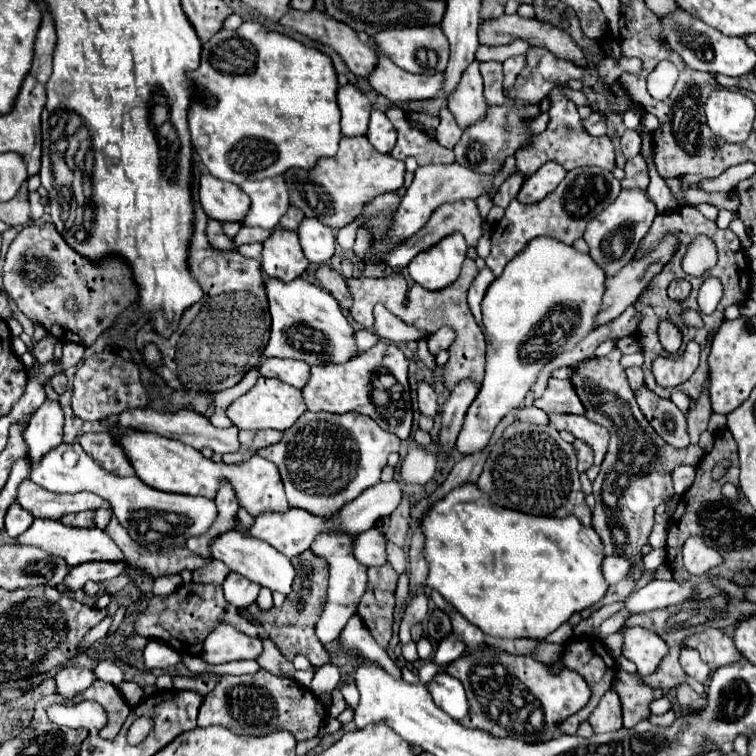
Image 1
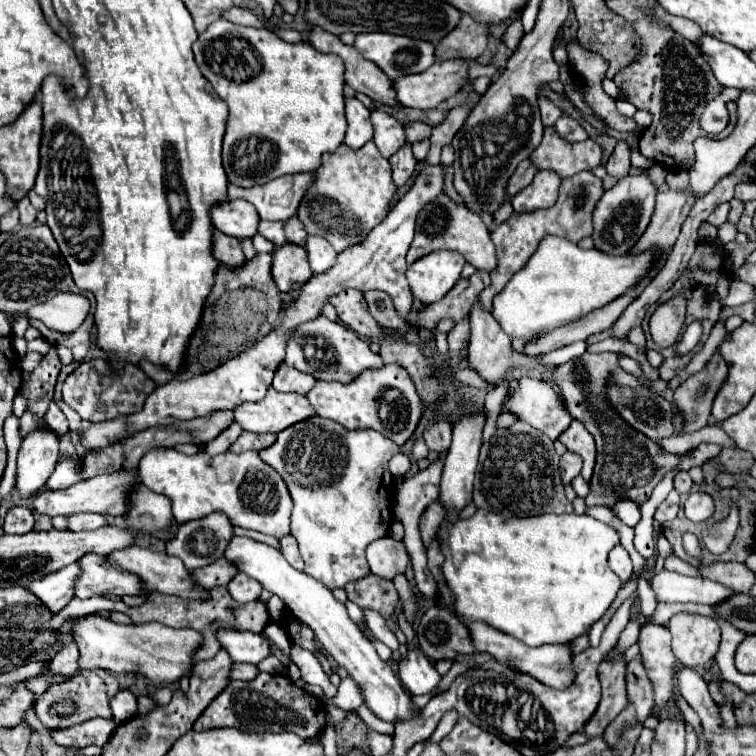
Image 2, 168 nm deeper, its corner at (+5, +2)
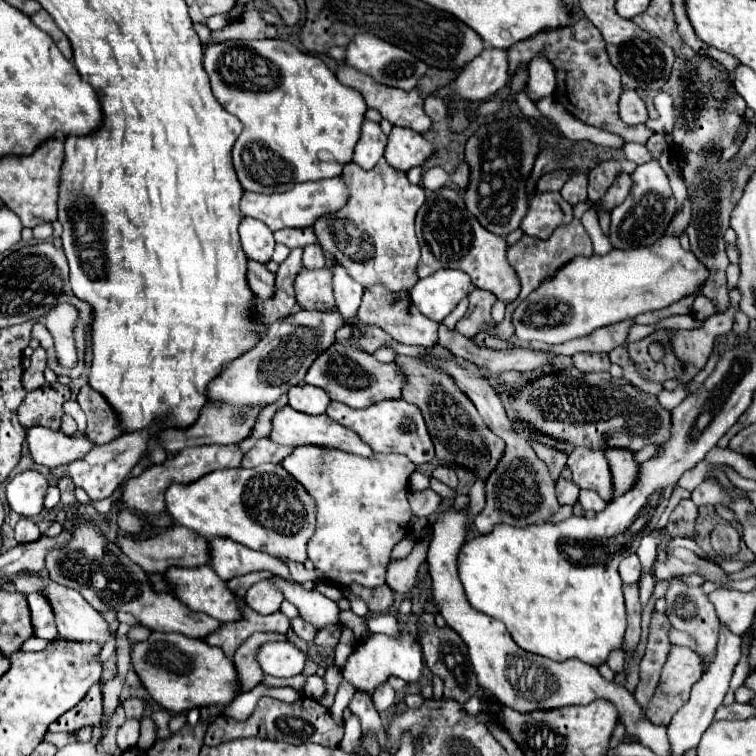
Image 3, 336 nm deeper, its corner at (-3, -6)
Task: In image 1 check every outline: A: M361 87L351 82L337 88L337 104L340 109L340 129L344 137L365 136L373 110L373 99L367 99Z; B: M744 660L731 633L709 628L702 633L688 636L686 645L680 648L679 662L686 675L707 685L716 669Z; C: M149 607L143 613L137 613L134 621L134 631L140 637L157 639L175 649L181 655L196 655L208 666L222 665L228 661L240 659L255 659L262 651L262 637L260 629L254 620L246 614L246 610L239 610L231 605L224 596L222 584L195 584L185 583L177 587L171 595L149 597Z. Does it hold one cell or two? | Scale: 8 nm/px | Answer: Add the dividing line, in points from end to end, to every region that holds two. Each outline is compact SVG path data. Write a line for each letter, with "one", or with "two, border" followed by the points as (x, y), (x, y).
A: one
B: two, border (685, 645), (692, 647), (699, 654), (711, 672)
C: two, border (259, 635), (251, 637), (229, 623), (220, 623), (202, 641), (197, 655)

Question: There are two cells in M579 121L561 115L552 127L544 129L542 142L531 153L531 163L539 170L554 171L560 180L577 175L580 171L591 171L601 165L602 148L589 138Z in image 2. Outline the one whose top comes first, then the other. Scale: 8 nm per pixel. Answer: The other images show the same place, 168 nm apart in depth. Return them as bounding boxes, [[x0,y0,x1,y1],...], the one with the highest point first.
[[554,115,589,143],[529,126,602,180]]

